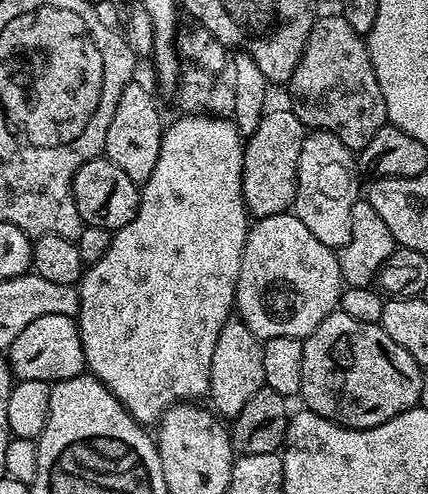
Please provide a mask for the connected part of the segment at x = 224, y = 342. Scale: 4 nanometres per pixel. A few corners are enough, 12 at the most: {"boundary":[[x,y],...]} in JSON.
{"boundary":[[227,320],[209,405],[233,420],[265,384],[262,342]]}

